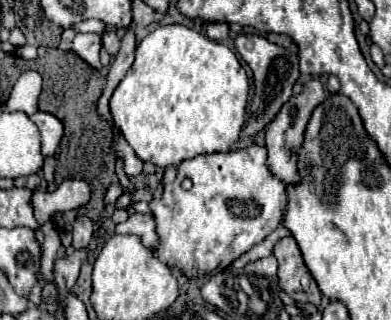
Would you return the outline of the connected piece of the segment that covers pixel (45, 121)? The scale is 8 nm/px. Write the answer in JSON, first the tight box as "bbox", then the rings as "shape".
{"bbox":[30,111,63,155],"shape":[[[37,111],[35,115],[31,115],[30,119],[37,123],[39,131],[41,131],[41,151],[43,155],[53,155],[59,141],[61,141],[61,135],[63,135],[63,125],[61,121],[51,115],[51,113],[45,113],[45,111]]]}

